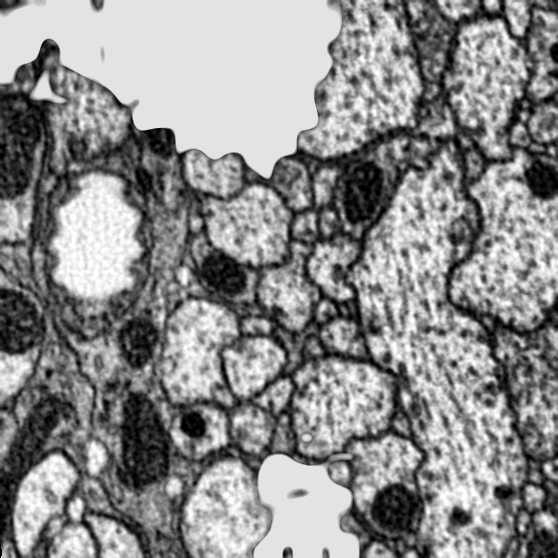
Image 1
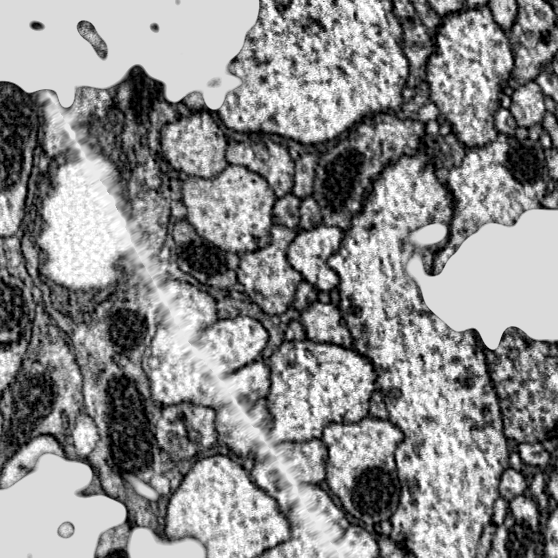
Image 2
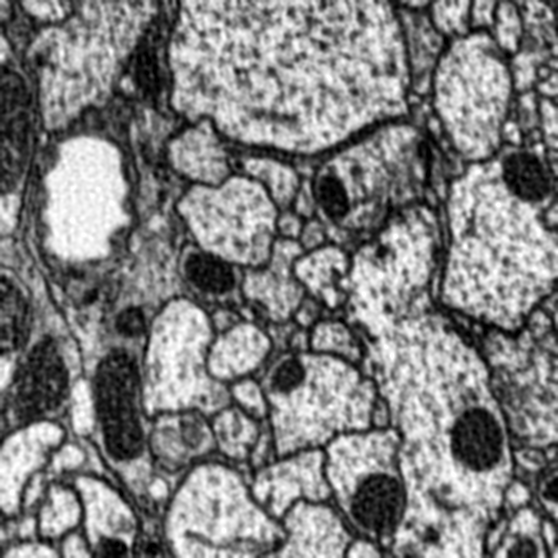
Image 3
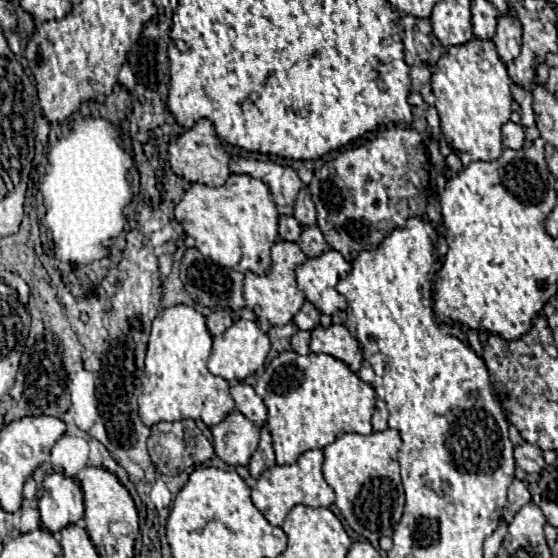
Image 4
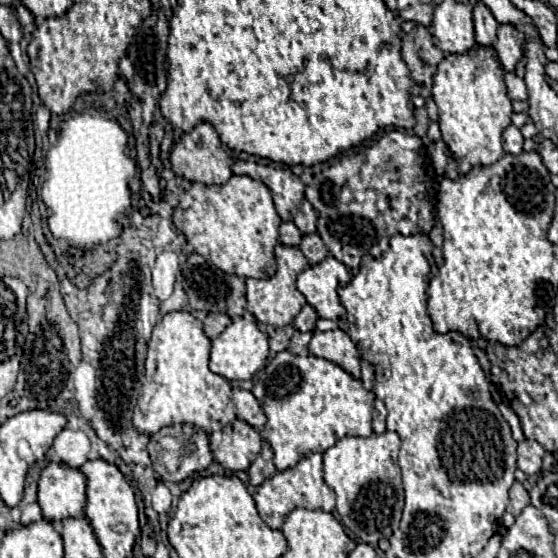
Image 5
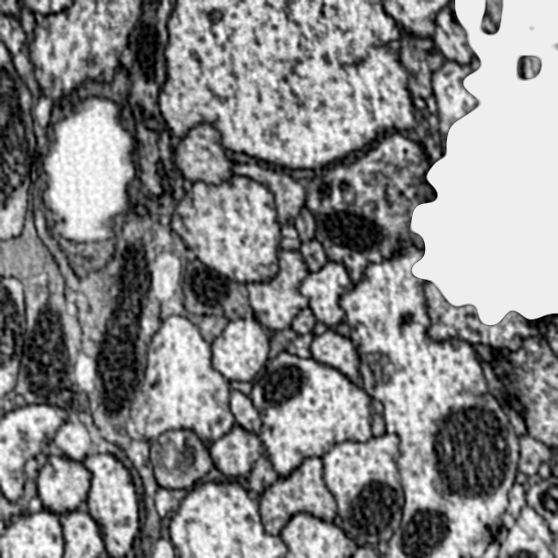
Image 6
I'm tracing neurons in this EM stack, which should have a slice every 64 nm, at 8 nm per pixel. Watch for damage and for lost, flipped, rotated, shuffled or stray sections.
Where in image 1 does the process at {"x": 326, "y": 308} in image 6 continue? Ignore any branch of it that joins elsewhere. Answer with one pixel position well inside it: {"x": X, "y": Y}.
{"x": 331, "y": 258}

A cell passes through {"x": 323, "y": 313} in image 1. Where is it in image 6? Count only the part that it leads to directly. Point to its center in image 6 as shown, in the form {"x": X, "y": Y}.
{"x": 305, "y": 322}

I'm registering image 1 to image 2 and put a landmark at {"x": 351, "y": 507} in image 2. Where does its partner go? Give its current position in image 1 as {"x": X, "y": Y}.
{"x": 373, "y": 526}

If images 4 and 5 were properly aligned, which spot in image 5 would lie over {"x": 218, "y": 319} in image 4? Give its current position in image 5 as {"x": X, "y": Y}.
{"x": 218, "y": 319}

